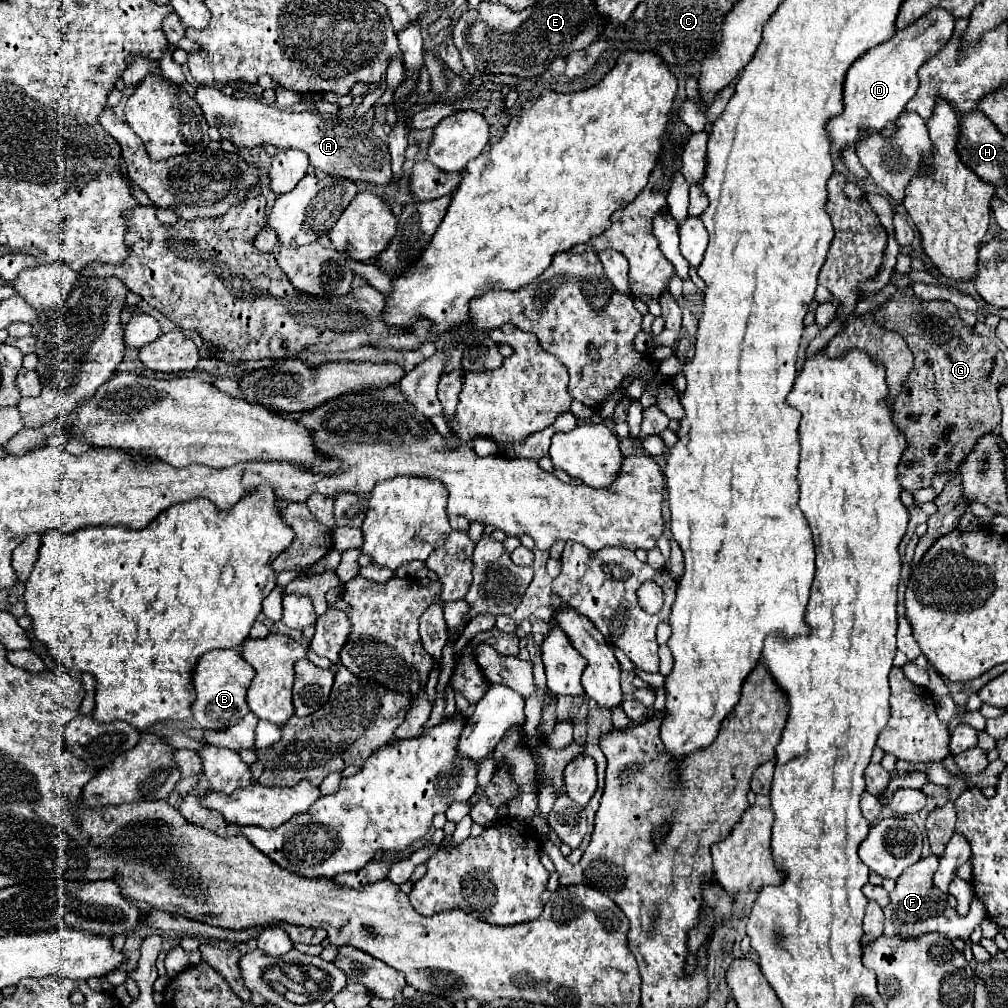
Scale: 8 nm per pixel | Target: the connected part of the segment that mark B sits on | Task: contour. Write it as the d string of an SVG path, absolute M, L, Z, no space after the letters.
M238 650L206 652L192 672L196 700L192 702L194 720L206 730L226 730L238 724L250 710L246 706L246 690L254 678L254 668L244 662Z

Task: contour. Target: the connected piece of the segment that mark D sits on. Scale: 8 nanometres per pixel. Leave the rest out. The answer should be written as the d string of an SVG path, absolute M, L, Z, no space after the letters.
M932 8L904 30L898 30L892 40L868 50L850 66L844 82L844 112L828 122L834 148L844 150L846 146L856 146L858 126L882 130L888 122L898 118L918 90L918 68L944 48L954 32L954 24L956 18L946 8Z

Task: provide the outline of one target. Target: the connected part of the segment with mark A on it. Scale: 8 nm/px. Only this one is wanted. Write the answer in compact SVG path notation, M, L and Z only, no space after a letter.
M198 86L196 102L202 108L202 114L210 126L216 126L222 140L230 140L236 148L256 148L256 146L276 146L278 150L298 148L308 154L310 164L318 172L386 184L392 178L390 170L390 152L380 138L388 138L384 132L384 108L370 108L362 116L348 116L342 112L338 116L320 116L316 112L284 112L268 106L260 100L226 96L220 88Z

